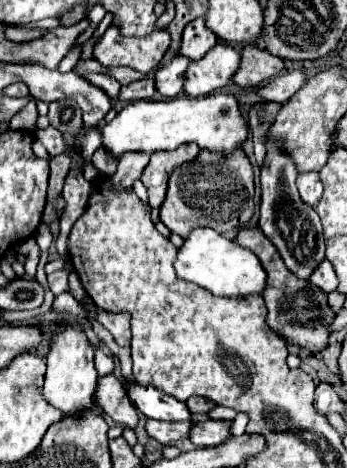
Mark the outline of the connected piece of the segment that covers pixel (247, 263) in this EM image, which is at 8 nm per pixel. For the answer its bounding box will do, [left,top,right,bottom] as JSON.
[174,228,268,298]

